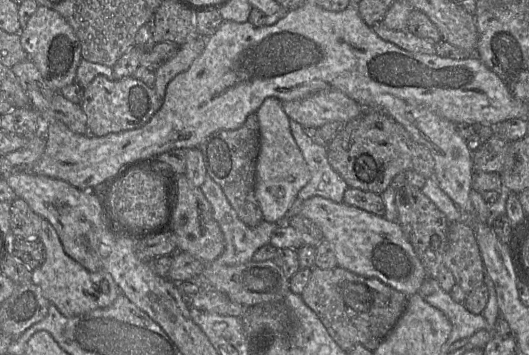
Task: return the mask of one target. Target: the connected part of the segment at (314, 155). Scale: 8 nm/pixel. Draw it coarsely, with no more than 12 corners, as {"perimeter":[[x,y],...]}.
{"perimeter":[[289,120],[311,174],[298,198],[342,203],[349,188],[328,161],[327,146]]}

